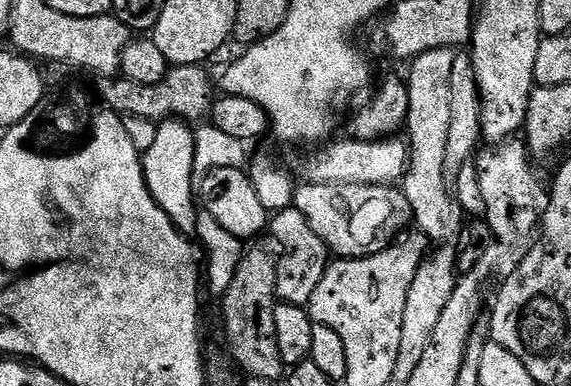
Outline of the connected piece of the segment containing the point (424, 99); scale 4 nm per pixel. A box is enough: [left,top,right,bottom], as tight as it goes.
[400,49,456,243]

